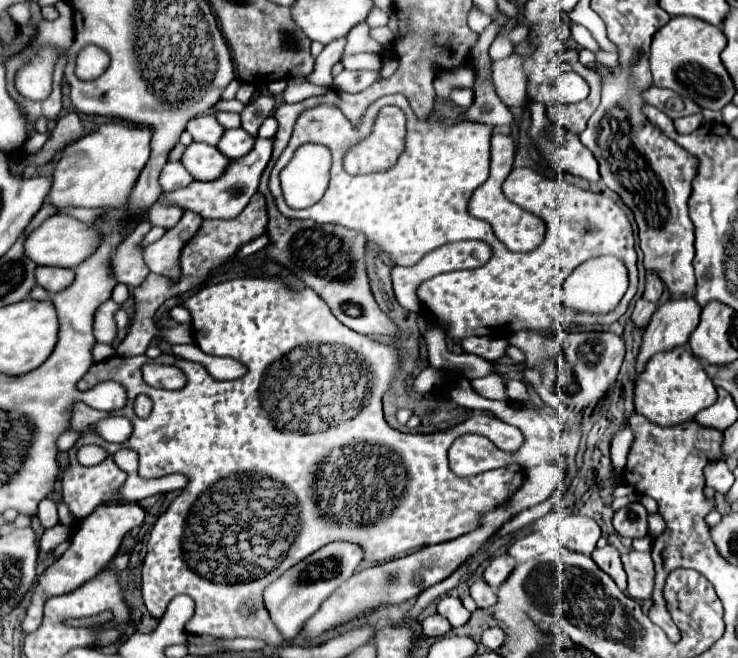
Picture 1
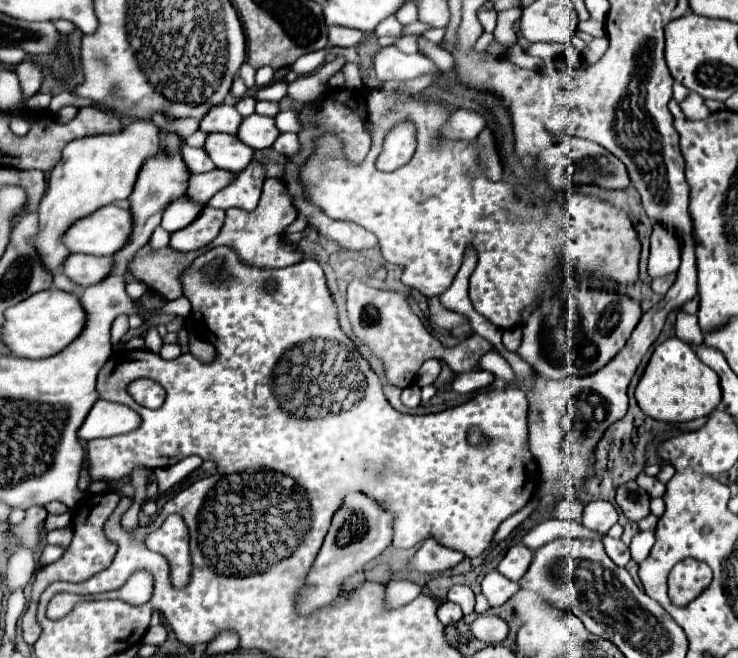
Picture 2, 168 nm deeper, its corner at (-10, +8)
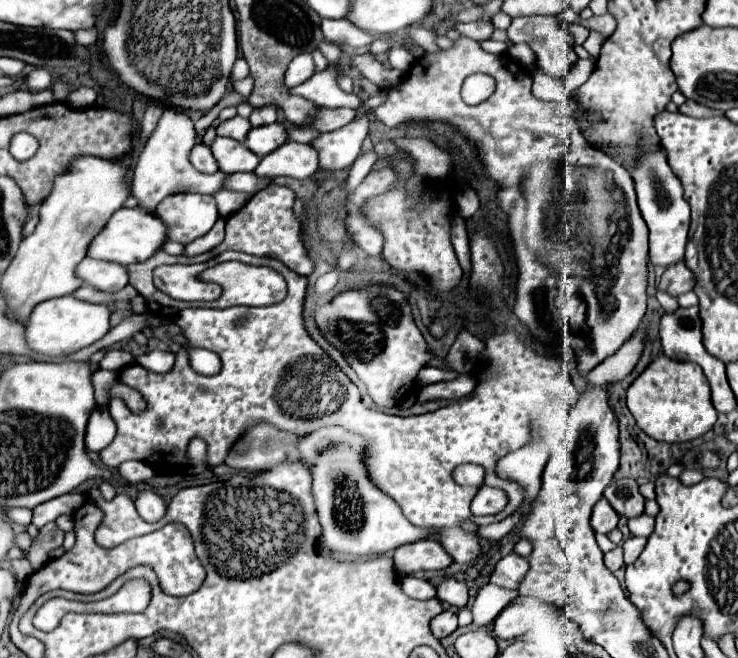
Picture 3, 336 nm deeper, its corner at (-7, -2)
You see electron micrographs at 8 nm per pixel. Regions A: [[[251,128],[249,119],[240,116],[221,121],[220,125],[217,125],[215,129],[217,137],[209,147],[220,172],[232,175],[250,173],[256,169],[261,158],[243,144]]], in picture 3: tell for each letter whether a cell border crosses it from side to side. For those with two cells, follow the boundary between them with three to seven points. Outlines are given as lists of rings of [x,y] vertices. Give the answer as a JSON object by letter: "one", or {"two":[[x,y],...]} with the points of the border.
{"A":{"two":[[217,137],[232,137],[243,142]]}}

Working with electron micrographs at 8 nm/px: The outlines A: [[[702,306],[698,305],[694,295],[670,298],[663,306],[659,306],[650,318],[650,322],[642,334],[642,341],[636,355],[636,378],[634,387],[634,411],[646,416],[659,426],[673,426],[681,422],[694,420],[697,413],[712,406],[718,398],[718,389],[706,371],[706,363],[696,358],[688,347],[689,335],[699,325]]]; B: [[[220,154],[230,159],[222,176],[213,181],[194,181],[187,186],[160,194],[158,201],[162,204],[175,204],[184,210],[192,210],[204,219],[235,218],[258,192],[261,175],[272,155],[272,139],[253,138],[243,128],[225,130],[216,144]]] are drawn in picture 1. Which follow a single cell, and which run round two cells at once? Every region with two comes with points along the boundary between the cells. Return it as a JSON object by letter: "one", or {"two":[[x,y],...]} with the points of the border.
{"A":{"two":[[686,346],[675,345],[670,349],[658,351],[648,360],[644,370],[636,377]]},"B":{"two":[[255,138],[248,152],[230,160]]}}

